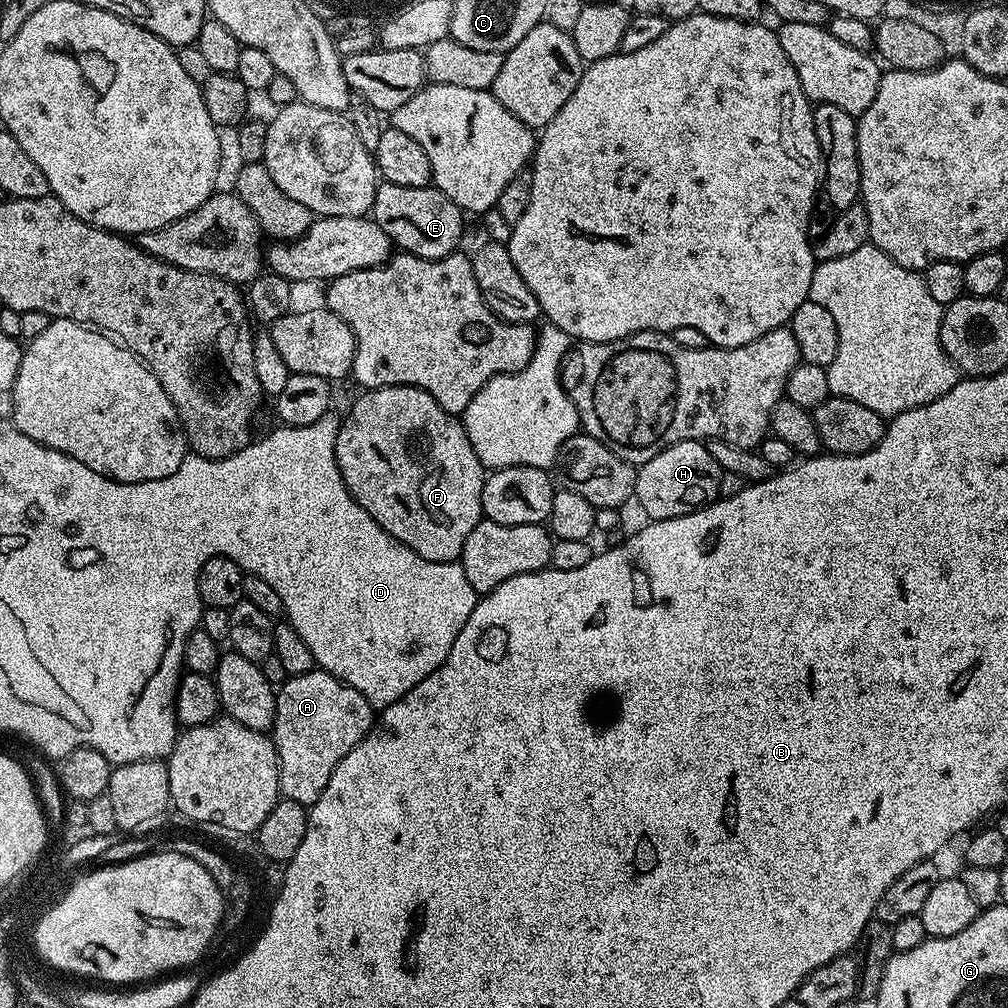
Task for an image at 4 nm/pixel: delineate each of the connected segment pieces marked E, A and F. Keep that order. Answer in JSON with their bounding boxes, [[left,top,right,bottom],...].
[[370,182,466,260],[270,670,374,806],[336,384,486,564]]

